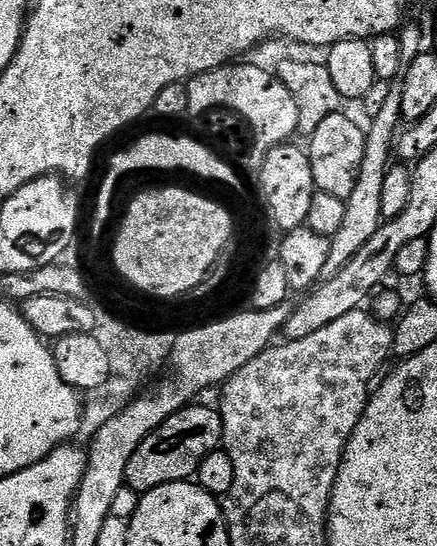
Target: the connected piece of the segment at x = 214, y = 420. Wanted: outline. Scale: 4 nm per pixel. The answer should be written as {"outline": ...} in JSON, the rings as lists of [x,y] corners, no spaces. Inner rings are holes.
{"outline":[[[200,403],[175,412],[163,426],[151,432],[138,450],[134,450],[134,458],[130,458],[130,466],[126,466],[127,487],[143,494],[170,482],[191,481],[199,473],[204,459],[221,447],[224,438],[219,411]]]}

